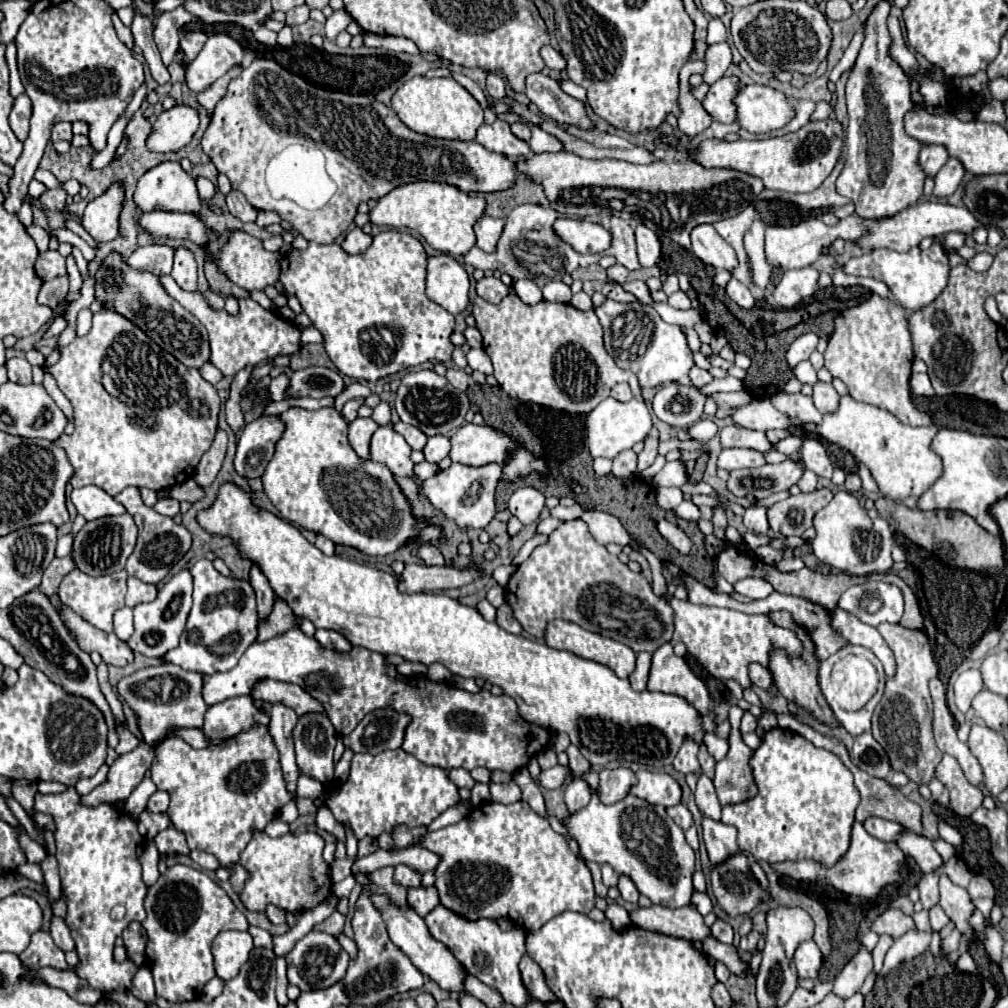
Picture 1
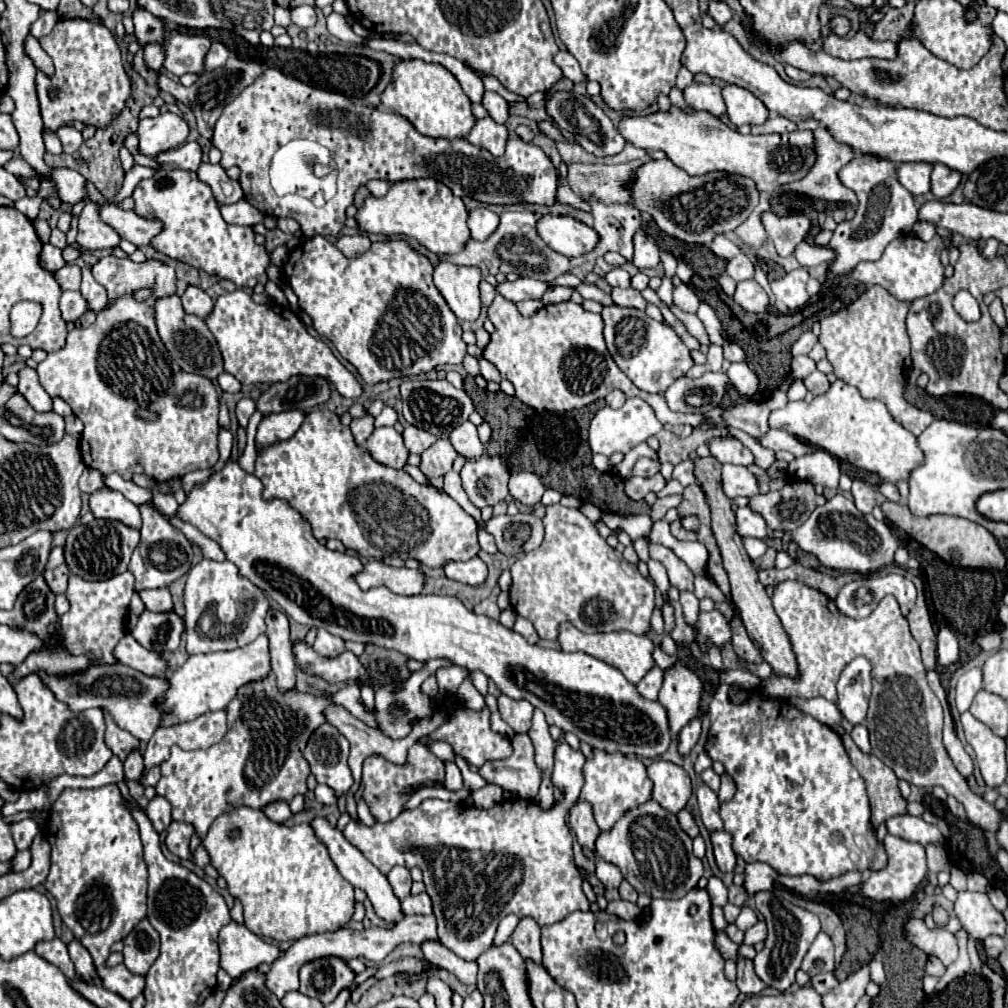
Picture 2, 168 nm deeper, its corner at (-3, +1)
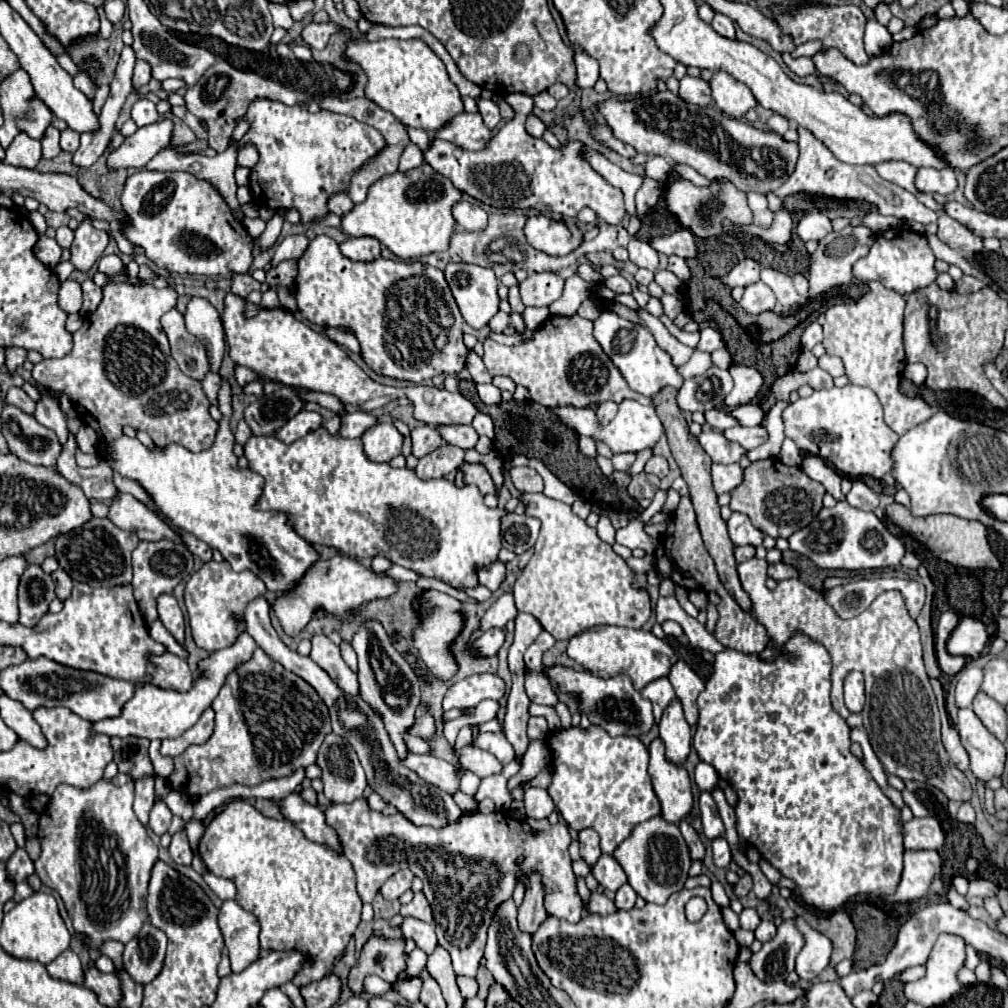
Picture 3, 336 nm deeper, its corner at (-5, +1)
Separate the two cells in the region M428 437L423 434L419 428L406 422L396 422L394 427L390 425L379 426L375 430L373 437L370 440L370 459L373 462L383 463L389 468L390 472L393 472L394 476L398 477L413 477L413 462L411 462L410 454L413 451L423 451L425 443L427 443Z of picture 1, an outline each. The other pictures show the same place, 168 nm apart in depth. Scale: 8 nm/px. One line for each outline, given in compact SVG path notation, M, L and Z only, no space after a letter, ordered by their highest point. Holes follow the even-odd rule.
M399 421L394 425L394 429L405 438L407 444L409 444L409 447L412 448L413 451L423 451L423 447L425 443L427 443L428 437L426 434L423 434L419 428L407 424L406 422Z
M391 424L379 426L370 440L370 459L385 464L394 476L414 476L411 453L412 448Z

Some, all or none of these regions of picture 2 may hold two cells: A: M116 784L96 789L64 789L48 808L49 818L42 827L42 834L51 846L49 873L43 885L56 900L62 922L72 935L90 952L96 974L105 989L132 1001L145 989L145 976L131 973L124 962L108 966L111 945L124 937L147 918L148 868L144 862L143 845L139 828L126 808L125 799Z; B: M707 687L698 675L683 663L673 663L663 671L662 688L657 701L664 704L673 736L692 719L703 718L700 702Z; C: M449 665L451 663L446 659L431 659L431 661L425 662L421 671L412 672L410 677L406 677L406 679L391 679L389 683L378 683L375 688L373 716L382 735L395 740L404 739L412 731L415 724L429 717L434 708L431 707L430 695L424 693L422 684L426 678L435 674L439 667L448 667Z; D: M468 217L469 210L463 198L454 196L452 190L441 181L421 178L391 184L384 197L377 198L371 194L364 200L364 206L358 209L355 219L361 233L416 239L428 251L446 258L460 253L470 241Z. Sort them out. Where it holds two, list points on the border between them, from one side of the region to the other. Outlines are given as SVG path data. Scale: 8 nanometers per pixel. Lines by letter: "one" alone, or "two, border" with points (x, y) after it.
A: one
B: one
C: one
D: one

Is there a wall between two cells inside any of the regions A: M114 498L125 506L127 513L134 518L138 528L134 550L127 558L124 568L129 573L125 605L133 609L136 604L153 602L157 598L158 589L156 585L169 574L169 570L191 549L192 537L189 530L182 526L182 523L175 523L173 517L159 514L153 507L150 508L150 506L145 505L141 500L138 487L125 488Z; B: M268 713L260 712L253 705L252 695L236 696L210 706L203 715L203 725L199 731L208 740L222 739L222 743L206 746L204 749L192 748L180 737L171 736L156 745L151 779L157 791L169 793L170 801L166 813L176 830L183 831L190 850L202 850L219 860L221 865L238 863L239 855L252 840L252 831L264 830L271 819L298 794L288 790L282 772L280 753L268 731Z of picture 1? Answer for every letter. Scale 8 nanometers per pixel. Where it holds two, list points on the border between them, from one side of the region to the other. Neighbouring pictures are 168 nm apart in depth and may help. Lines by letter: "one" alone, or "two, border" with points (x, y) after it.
A: two, border (129, 577), (134, 576), (155, 585)
B: two, border (266, 726), (254, 723), (245, 730), (241, 730), (223, 740)

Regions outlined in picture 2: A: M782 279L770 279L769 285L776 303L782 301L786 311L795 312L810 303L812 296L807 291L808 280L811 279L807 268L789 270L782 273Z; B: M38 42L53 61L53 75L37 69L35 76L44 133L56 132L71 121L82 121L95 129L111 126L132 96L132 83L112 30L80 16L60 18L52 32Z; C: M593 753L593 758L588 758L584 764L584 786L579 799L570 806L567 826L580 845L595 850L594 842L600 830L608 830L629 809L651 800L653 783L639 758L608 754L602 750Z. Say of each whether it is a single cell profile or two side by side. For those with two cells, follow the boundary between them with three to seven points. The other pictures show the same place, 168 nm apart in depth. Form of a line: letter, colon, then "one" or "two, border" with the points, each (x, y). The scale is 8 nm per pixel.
A: one
B: one
C: two, border (579, 798), (584, 798), (591, 804), (593, 817), (601, 829)

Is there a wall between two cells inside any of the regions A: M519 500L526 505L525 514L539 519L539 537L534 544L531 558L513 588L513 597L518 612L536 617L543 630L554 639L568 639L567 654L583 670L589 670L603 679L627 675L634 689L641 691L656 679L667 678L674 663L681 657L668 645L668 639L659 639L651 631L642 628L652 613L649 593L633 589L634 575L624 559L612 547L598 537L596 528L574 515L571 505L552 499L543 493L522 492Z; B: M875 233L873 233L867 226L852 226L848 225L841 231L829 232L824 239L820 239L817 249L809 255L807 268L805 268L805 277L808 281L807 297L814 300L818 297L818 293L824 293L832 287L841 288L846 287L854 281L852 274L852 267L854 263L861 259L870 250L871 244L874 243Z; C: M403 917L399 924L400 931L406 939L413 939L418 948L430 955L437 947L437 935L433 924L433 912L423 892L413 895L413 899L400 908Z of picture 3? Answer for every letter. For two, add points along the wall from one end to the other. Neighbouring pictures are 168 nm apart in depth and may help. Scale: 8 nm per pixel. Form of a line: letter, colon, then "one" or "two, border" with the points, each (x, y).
A: two, border (641, 628), (596, 625), (582, 630), (568, 639)
B: one
C: two, border (403, 917), (413, 916), (422, 921), (432, 922)

